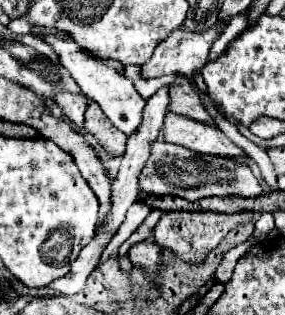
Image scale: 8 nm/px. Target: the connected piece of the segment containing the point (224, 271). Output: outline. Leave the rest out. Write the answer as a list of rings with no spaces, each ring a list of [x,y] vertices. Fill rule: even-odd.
[[[248,239],[243,244],[236,246],[225,254],[223,260],[219,264],[214,278],[217,283],[227,283],[232,278],[234,268],[238,260],[250,250],[251,247],[257,245],[255,240]]]

